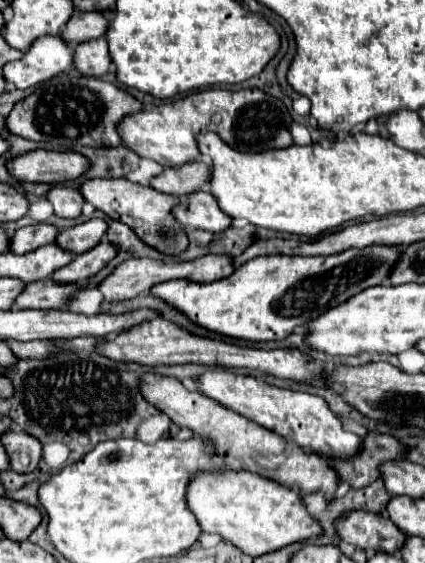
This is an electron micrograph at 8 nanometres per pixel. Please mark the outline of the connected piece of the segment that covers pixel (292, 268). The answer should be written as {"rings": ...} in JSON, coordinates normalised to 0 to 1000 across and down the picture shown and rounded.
{"rings":[[[859,439],[859,442],[821,442],[784,456],[600,456],[595,464],[581,464],[576,471],[558,474],[539,492],[525,492],[501,503],[454,503],[435,496],[407,496],[388,499],[379,506],[365,506],[351,520],[384,538],[402,542],[421,556],[431,556],[449,574],[529,595],[548,602],[576,602],[576,606],[656,606],[685,595],[685,588],[713,574],[727,574],[732,567],[751,563],[769,549],[788,545],[793,538],[821,531],[826,524],[892,506],[911,496],[915,481],[934,467],[939,442],[934,439]]]}

